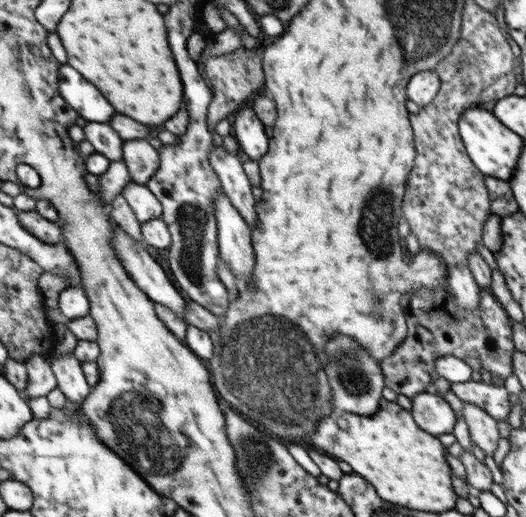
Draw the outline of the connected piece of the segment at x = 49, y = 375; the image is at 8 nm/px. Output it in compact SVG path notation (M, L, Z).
M32 356L23 362L27 369L28 383L25 396L29 399L44 397L49 391L57 387L57 379L51 368L50 356Z

